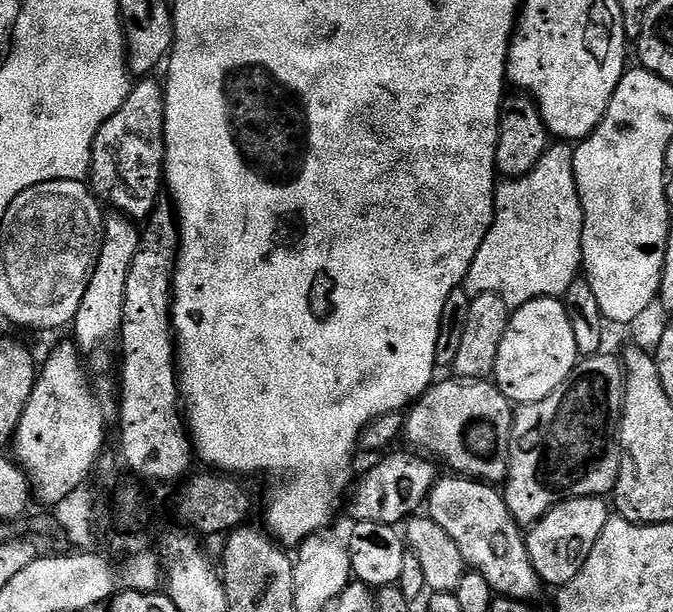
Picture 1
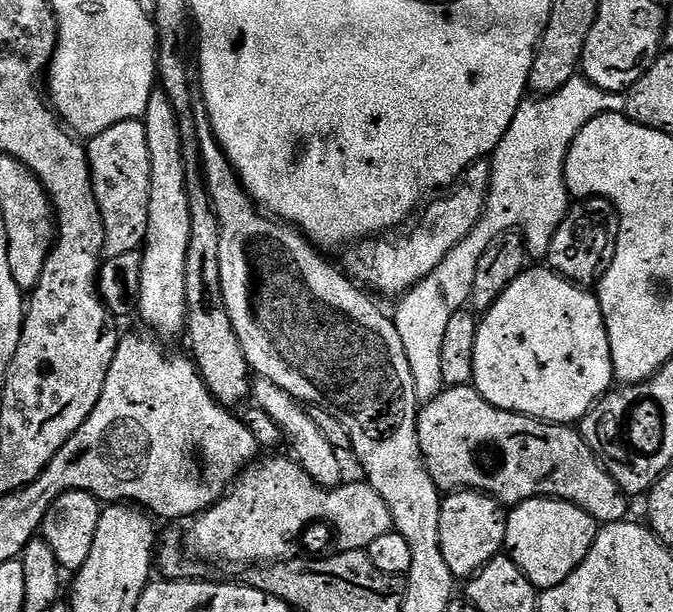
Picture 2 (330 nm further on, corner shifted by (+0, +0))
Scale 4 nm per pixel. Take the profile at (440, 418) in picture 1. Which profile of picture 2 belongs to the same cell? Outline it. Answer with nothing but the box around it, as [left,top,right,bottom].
[416,387,629,525]

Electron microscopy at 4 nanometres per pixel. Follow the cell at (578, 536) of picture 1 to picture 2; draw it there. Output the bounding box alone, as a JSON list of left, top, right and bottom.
[504,498,597,590]

